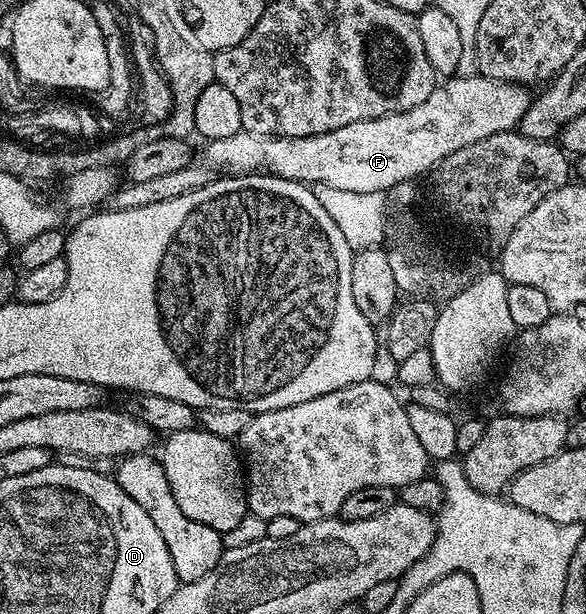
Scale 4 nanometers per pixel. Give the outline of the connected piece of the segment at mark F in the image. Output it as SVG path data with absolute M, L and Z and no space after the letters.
M455 75L436 84L429 99L417 103L417 107L409 107L409 111L349 123L349 127L337 127L337 131L293 138L262 137L244 131L229 135L229 139L207 141L206 164L212 170L223 169L219 171L235 175L263 170L312 186L387 193L402 181L414 182L418 173L430 174L436 165L453 155L453 151L461 151L461 147L469 147L469 143L489 139L489 135L512 132L532 100L532 90L522 85L494 81L482 75Z

